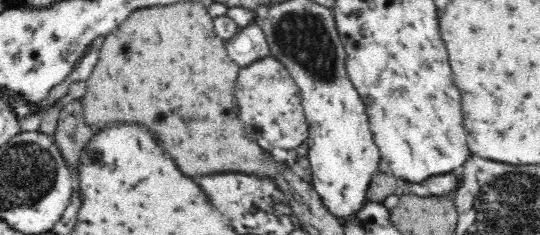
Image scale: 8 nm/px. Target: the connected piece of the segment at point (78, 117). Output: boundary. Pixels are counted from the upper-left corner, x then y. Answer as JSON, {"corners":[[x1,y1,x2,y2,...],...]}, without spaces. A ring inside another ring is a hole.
{"corners":[[75,99,61,109,52,137,68,164,77,165,83,146,94,132,94,127,85,122,82,101]]}

